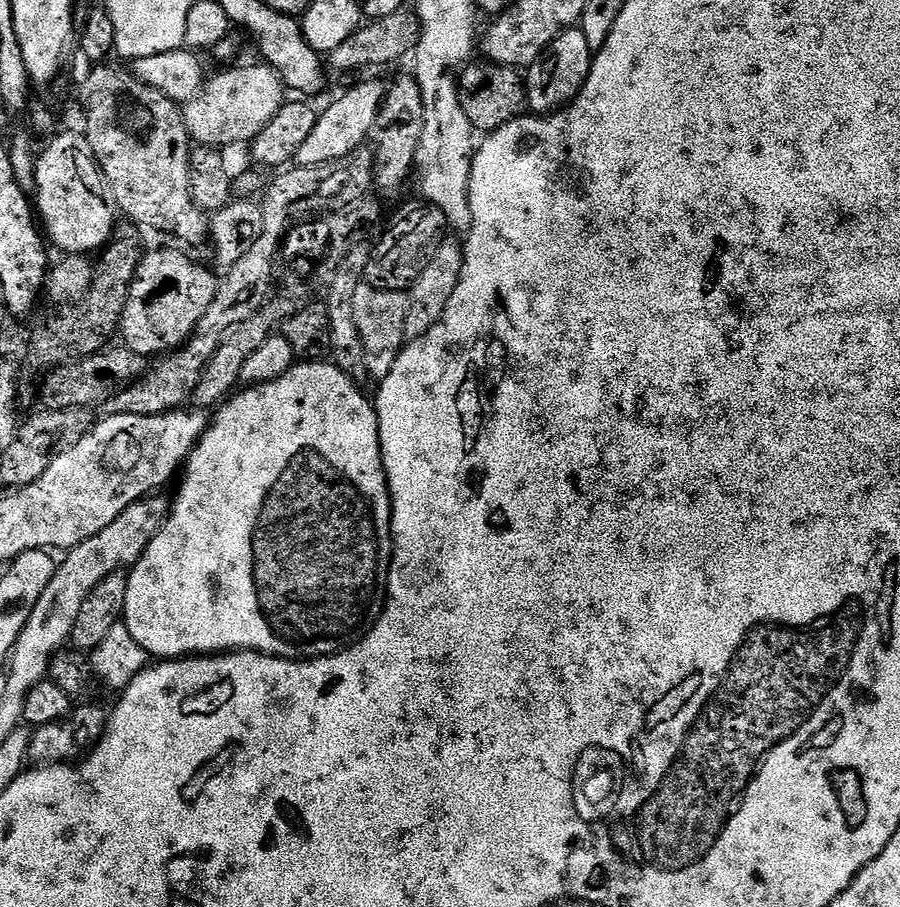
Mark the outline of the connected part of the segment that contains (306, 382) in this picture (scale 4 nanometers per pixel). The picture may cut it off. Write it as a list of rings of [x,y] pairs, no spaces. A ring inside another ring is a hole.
[[[296,362],[288,372],[273,381],[266,381],[255,386],[245,387],[240,392],[228,396],[215,409],[208,428],[201,437],[199,444],[188,456],[179,477],[180,489],[176,492],[176,500],[171,501],[167,520],[160,527],[160,533],[146,546],[142,558],[133,564],[128,575],[126,586],[126,602],[122,622],[134,634],[134,642],[142,646],[142,650],[148,652],[149,657],[160,660],[175,660],[185,656],[199,656],[201,654],[223,654],[233,650],[241,652],[261,652],[263,656],[277,656],[287,660],[317,660],[319,656],[335,656],[338,650],[352,647],[364,639],[364,635],[378,622],[385,603],[388,599],[388,571],[392,561],[392,495],[388,492],[388,476],[384,473],[384,463],[380,453],[380,431],[378,430],[378,418],[376,417],[376,406],[371,399],[364,397],[364,392],[359,388],[353,377],[347,376],[343,370],[334,362]]]

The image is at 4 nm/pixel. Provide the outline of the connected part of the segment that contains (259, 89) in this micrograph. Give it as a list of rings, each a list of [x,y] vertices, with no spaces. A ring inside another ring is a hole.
[[[263,62],[232,68],[205,79],[196,95],[183,105],[189,137],[200,146],[252,142],[286,103],[286,85],[275,70]]]

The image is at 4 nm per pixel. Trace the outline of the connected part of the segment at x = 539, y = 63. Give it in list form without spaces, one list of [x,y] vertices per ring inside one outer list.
[[[568,28],[538,59],[526,69],[527,107],[537,116],[547,116],[567,109],[582,90],[592,69],[593,52],[586,42],[586,34],[579,28]]]

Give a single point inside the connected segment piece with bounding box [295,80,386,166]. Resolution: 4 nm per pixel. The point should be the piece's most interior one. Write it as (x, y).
(338, 132)

